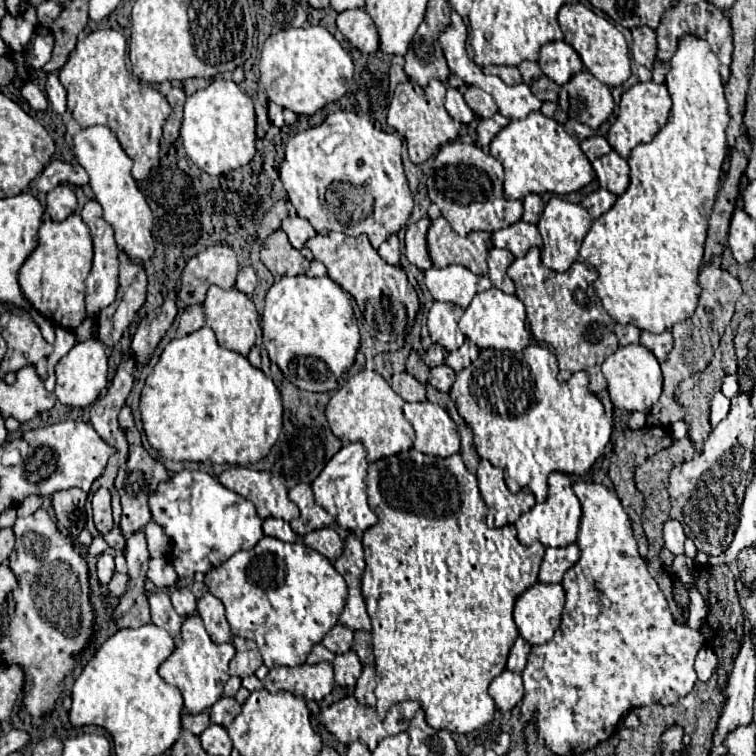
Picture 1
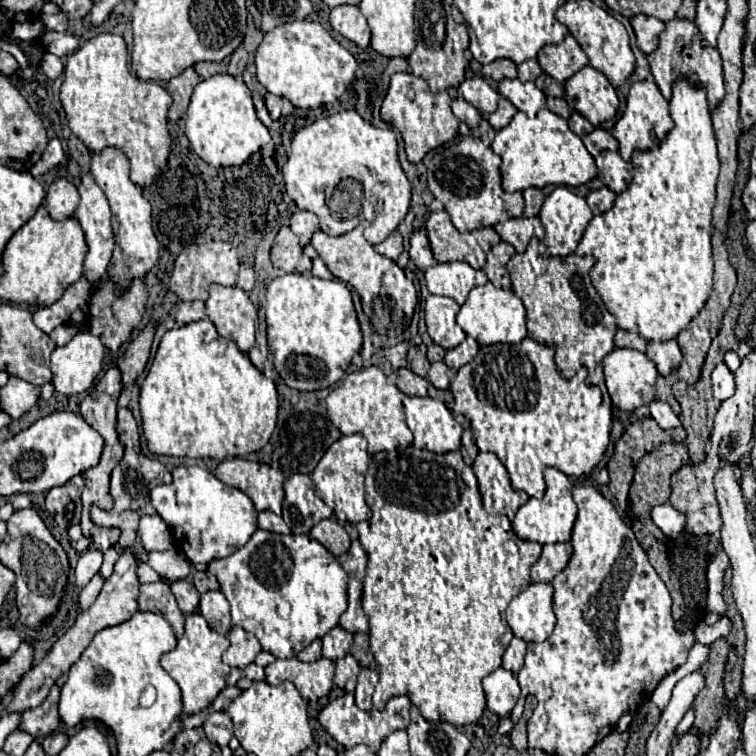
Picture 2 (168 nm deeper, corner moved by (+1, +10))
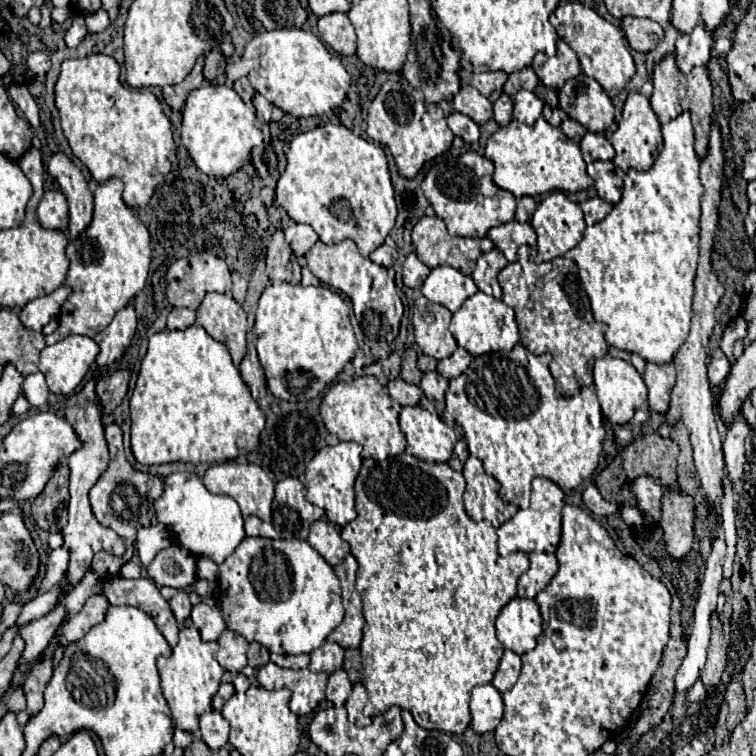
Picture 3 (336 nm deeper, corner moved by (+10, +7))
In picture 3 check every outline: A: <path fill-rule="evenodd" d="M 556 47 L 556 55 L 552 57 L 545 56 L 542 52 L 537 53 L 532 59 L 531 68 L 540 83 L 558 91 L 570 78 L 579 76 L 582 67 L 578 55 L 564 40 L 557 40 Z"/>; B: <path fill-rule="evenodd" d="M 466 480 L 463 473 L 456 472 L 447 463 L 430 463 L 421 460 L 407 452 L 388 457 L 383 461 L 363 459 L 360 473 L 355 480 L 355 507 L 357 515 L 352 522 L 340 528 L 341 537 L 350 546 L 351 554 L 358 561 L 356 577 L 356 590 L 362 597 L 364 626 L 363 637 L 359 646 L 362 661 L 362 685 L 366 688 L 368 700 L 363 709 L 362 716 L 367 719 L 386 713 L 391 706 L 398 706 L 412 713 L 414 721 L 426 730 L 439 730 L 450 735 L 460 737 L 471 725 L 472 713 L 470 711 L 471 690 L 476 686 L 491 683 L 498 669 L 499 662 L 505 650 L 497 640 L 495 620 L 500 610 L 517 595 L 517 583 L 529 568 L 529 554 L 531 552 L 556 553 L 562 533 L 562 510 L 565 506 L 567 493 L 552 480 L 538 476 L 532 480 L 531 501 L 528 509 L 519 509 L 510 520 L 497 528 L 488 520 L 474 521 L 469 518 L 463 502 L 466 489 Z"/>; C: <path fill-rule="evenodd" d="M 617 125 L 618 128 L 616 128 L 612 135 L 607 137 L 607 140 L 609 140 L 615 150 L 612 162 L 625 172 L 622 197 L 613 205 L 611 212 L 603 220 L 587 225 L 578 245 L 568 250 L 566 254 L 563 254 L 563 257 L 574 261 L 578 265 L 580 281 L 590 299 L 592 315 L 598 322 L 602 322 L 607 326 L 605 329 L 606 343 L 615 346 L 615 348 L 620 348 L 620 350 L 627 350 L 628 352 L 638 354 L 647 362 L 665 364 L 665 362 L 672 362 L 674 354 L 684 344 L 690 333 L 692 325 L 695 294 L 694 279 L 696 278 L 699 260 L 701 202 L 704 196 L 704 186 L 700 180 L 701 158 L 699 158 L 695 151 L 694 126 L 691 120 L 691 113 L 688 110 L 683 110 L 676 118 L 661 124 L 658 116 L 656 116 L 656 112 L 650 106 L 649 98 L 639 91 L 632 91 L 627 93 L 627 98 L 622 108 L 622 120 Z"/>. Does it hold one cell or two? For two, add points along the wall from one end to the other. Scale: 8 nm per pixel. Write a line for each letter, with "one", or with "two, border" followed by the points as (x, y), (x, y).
A: one
B: two, border (497, 530), (497, 551), (501, 555), (504, 556), (516, 550), (521, 550), (528, 554)
C: two, border (661, 124), (662, 146), (653, 159), (651, 166), (644, 170), (631, 167), (625, 173)

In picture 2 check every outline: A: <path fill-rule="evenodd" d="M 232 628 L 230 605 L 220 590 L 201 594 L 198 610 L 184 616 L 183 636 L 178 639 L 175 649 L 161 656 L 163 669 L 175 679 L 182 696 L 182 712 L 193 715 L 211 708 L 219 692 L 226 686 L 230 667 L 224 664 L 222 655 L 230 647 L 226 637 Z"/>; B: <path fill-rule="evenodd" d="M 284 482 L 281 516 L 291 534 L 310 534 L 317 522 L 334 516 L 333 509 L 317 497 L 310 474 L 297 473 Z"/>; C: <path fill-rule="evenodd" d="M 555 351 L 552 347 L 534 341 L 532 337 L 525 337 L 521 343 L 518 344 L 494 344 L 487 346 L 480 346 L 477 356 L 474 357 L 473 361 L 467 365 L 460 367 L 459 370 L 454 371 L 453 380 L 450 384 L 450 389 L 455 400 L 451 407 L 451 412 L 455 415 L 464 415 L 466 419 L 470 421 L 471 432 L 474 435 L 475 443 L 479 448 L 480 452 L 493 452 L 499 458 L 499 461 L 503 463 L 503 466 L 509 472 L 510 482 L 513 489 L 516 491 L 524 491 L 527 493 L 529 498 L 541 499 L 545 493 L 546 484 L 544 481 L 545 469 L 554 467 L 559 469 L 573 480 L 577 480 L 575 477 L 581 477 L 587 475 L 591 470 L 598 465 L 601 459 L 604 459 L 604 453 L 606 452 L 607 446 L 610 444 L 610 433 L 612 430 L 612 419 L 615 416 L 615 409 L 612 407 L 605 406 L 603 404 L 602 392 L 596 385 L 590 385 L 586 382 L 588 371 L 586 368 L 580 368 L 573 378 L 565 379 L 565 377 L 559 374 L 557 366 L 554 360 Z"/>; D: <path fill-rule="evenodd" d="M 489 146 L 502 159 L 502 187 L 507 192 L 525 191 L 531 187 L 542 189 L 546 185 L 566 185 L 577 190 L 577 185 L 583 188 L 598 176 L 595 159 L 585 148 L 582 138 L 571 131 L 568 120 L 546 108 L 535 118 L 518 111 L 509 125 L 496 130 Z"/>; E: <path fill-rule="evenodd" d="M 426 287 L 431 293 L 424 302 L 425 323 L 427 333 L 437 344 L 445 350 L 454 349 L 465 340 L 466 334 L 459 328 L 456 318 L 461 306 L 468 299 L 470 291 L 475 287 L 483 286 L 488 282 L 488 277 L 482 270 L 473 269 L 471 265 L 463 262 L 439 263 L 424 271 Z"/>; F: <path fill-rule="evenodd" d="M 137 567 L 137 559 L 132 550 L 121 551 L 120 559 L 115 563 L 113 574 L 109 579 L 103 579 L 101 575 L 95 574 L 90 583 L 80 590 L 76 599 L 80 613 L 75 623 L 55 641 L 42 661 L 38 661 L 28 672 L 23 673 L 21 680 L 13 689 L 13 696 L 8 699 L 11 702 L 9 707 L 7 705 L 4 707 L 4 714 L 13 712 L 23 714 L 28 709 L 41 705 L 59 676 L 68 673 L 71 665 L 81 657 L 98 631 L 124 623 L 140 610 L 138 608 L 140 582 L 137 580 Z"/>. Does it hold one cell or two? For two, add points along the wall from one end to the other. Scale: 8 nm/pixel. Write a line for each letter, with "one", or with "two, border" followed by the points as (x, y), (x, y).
A: two, border (197, 610), (214, 630), (225, 636)
B: one
C: one
D: one
E: two, border (431, 294), (448, 296), (460, 306)
F: two, border (105, 579), (92, 603), (80, 612)

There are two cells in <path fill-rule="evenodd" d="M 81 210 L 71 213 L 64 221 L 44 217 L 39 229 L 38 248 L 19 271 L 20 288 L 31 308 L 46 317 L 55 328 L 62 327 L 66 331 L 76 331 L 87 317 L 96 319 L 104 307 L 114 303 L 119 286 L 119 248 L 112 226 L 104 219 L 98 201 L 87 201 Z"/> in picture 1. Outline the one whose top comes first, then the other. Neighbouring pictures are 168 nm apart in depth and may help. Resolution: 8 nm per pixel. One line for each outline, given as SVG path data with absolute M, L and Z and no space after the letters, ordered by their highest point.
M89 200L85 203L80 216L86 222L91 231L93 240L93 265L90 274L85 280L85 304L87 317L97 318L104 307L112 305L116 299L119 286L119 248L115 241L114 230L106 222L100 203L96 200Z
M80 212L71 213L64 221L44 217L38 248L22 264L19 282L31 308L46 317L55 328L76 331L86 320L85 280L90 274L93 256L91 231Z

